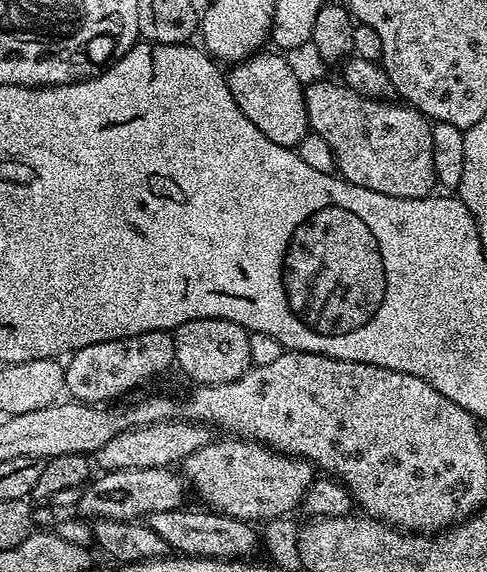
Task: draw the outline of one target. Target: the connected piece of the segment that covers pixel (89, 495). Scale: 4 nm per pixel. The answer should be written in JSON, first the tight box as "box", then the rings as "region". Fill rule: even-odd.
{"box":[78,468,186,521],"region":[[[172,468],[114,470],[98,476],[83,489],[78,505],[79,515],[84,518],[91,518],[93,521],[139,521],[158,510],[174,510],[185,503],[184,488],[186,492],[186,481],[179,471]]]}

